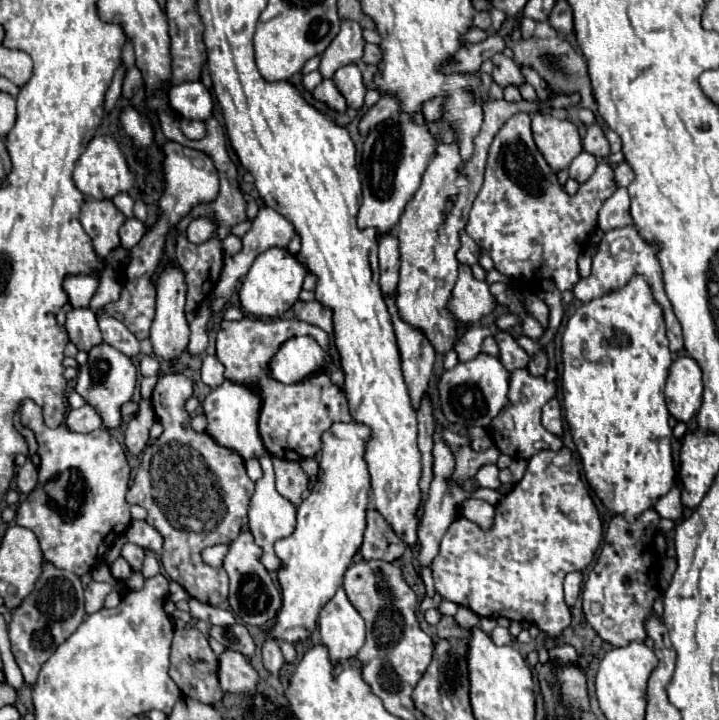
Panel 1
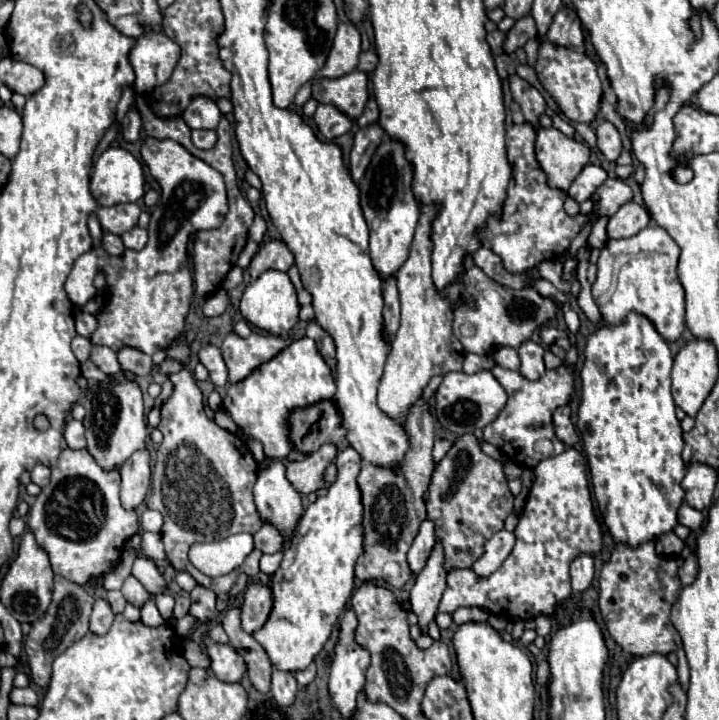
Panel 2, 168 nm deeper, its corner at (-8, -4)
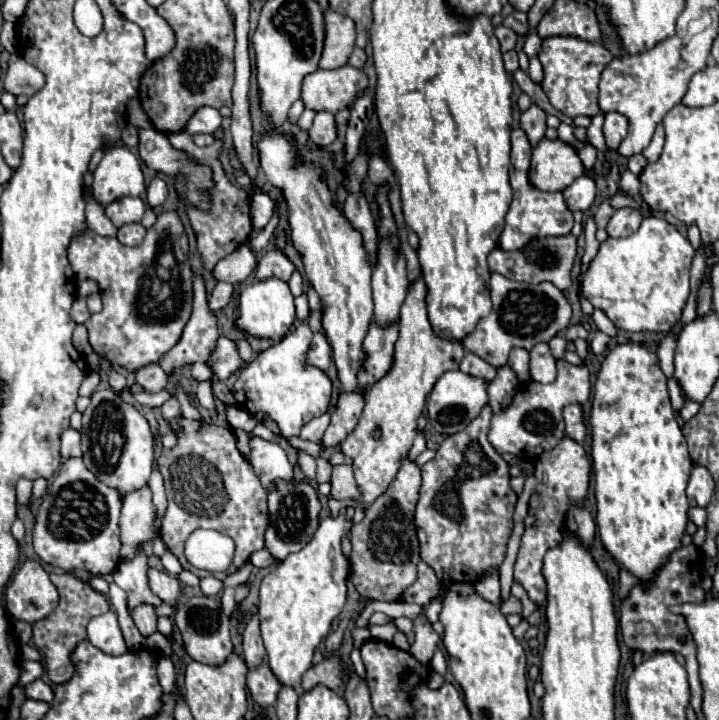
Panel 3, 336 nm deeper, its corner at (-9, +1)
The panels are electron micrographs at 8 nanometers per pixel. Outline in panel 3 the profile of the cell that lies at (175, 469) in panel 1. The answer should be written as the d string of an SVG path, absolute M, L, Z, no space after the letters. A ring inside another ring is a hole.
M179 418L177 446L163 448L157 458L157 470L163 476L169 508L163 516L161 538L167 548L179 558L185 570L195 572L199 578L203 570L193 568L185 554L183 544L197 528L213 528L231 536L237 544L231 574L249 562L251 554L261 550L263 534L267 528L267 494L251 468L251 464L237 450L235 434L217 424L205 424L203 420Z

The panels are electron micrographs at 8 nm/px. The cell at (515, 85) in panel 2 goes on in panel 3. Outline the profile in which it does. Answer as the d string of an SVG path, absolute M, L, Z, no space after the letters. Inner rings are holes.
M531 104L523 114L521 114L521 128L527 132L529 136L529 142L535 146L543 136L545 136L545 124L547 120L547 114L537 106L537 104Z

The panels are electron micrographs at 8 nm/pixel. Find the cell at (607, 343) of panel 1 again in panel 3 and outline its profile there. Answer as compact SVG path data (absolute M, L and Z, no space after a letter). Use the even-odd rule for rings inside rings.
M633 340L627 344L615 344L607 350L595 380L589 424L592 440L590 457L595 478L595 521L601 542L623 568L633 572L639 580L651 580L669 554L681 546L689 510L685 488L693 470L685 436L673 416L667 376L663 374L653 350Z

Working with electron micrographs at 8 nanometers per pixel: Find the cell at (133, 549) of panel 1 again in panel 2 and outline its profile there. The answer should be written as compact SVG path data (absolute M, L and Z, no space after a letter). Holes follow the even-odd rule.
M138 557L134 561L132 575L144 585L144 589L150 595L158 595L158 593L164 593L166 591L166 581L164 581L162 573L158 571L158 567L154 565L154 561L150 561L150 559L140 559Z

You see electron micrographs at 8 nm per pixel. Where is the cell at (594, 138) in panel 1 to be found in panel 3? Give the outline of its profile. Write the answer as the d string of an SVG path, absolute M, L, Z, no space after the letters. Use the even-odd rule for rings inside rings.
M609 112L605 114L605 124L603 124L603 134L605 142L611 150L617 150L623 138L627 136L627 118L619 112Z

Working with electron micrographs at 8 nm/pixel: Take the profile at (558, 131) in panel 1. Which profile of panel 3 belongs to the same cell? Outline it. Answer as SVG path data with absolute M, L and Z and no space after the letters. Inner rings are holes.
M543 136L539 140L539 144L533 148L533 158L531 158L531 172L529 172L529 180L533 186L537 186L543 192L557 192L557 190L565 190L575 178L579 178L583 174L583 162L579 160L577 152L573 146L565 144L563 140L555 138L549 140L547 136Z

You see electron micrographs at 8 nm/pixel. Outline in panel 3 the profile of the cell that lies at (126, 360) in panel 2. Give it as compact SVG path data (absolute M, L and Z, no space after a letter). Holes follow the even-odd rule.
M157 362L147 364L147 368L139 368L139 372L135 372L135 380L147 392L159 392L167 386L167 374L163 372L163 368Z

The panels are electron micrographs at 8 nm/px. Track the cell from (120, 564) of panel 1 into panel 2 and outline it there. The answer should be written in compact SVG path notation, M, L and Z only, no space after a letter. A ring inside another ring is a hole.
M132 575L124 581L122 593L124 593L126 601L132 603L132 605L138 607L138 609L140 609L140 607L150 599L150 593L146 593L146 589L142 587L142 583L140 583L136 577L132 577Z

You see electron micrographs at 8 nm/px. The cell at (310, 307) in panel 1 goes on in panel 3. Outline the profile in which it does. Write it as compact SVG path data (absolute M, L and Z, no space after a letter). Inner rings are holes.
M317 332L313 336L313 342L311 342L311 348L307 352L307 358L309 358L309 364L321 368L321 370L327 370L329 362L331 362L331 346L325 338L325 334Z

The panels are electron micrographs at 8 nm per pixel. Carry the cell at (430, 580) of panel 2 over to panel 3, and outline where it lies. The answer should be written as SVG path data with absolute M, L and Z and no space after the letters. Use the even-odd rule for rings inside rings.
M419 614L415 618L415 642L409 648L409 652L423 664L429 664L437 644L439 644L439 634L433 630L431 622L427 620L425 614Z

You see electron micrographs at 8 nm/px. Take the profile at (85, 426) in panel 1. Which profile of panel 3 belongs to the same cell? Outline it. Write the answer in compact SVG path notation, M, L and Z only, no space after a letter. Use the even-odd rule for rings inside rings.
M67 428L61 434L61 456L71 458L71 456L81 456L81 434L73 428Z

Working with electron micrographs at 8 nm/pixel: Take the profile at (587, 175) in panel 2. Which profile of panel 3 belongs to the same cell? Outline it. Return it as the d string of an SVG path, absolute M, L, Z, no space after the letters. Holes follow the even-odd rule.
M579 176L563 190L569 210L587 210L595 200L595 180L591 176Z

